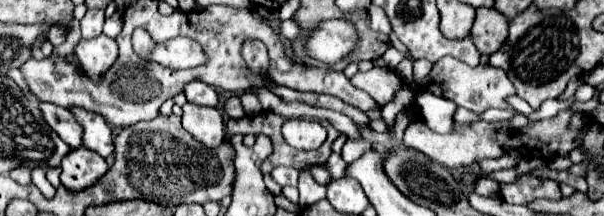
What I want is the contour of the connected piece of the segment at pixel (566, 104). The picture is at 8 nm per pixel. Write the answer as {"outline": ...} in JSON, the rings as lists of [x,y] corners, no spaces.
{"outline":[[[571,96],[565,101],[559,101],[557,99],[546,100],[536,113],[532,115],[525,115],[527,118],[537,121],[541,119],[547,119],[555,116],[558,111],[568,109],[574,103],[574,96]]]}

